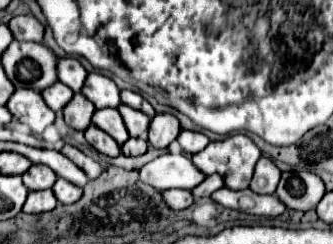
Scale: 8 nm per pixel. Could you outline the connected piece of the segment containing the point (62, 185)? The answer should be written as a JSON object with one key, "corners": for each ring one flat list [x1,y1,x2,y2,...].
{"corners":[[61,177,55,181,55,185,51,189,53,189,57,201,59,203,65,203,65,205,71,205,71,203,79,201,81,195,83,195,83,189,81,187,77,187,77,185,69,183,67,179,61,179]]}

